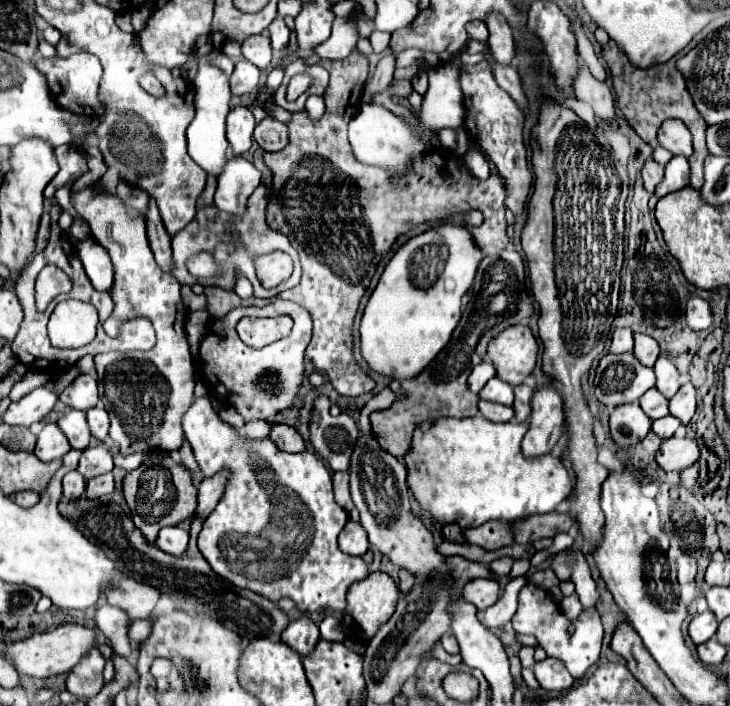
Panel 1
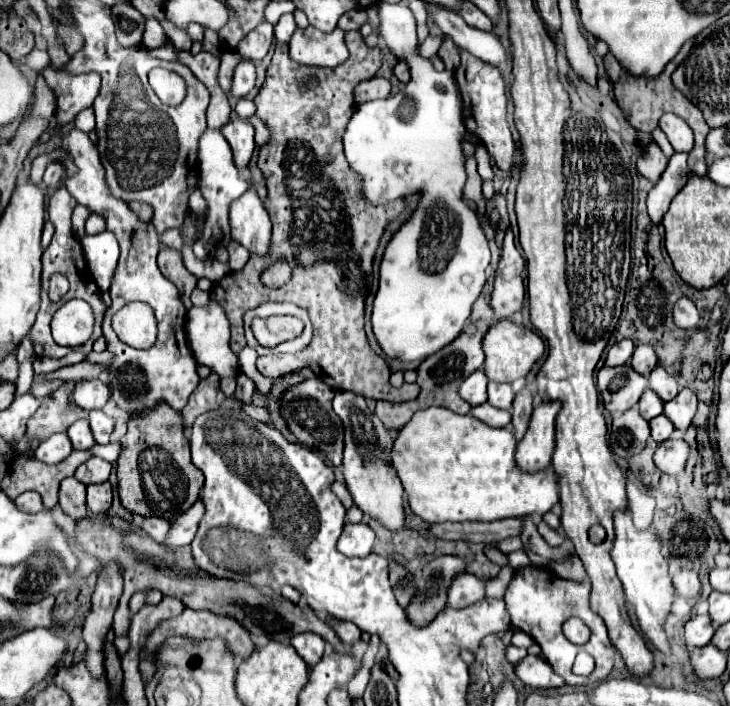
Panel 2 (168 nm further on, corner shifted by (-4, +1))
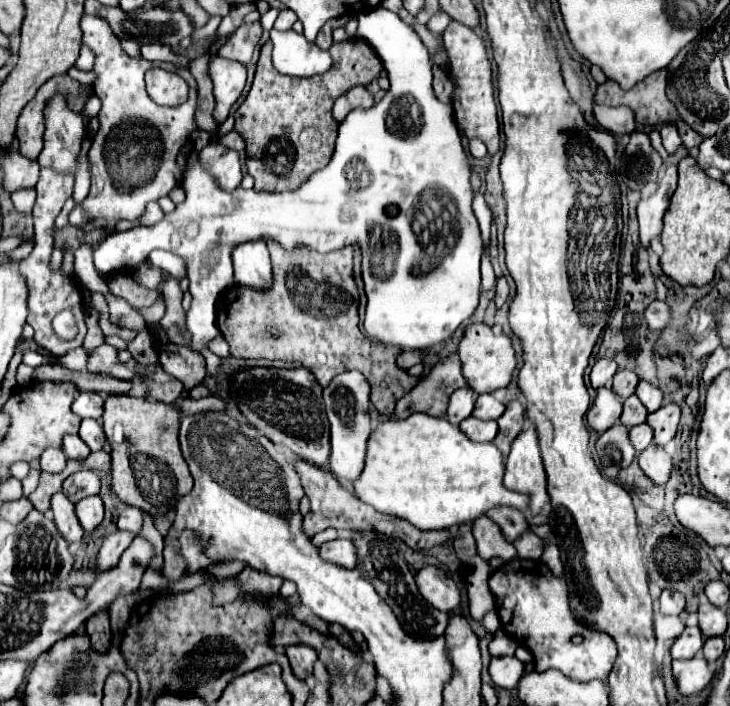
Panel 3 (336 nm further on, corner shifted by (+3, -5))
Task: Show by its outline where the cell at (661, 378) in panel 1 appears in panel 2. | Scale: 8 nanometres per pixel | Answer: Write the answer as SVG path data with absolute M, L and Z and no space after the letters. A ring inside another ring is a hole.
M656 366L656 368L650 372L648 380L650 380L650 388L652 388L664 402L672 400L672 398L678 394L678 382L676 382L676 378L670 376L662 366Z

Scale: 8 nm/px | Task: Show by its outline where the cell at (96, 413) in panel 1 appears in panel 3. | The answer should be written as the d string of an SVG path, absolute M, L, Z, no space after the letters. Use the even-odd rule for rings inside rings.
M85 418L85 420L81 422L79 436L81 436L81 440L83 440L93 452L101 450L103 444L105 444L105 434L103 434L103 428L101 428L101 422L99 422L99 420Z

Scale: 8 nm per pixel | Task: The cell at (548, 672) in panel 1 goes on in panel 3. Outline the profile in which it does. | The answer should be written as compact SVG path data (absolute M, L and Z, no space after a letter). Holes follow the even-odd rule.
M499 656L499 658L491 658L489 664L489 676L493 680L495 686L501 688L515 688L519 678L525 674L523 670L523 662L517 660L515 656Z

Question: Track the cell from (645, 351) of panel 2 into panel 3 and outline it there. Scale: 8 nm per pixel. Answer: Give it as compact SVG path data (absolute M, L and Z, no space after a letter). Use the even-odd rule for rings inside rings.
M619 370L615 376L613 376L613 392L617 392L617 396L621 396L623 400L629 398L631 394L635 394L635 388L637 388L637 376L635 372L631 370Z

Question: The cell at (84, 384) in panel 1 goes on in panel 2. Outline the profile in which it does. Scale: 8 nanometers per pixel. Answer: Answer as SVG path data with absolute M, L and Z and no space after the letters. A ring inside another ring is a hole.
M90 378L90 380L80 380L72 392L72 400L84 408L84 410L94 410L94 408L104 408L104 404L110 398L110 388L100 380L100 378Z

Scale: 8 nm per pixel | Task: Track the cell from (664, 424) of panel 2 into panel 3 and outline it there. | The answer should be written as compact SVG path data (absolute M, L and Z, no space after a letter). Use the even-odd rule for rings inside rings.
M647 424L629 428L629 440L637 452L643 452L653 442L653 430Z

